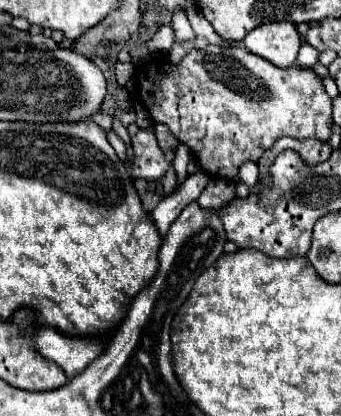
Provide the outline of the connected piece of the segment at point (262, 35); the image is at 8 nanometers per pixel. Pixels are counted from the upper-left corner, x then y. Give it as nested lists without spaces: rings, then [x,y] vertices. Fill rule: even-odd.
[[[261,24],[247,34],[243,46],[279,68],[289,68],[295,64],[301,38],[295,24]]]

